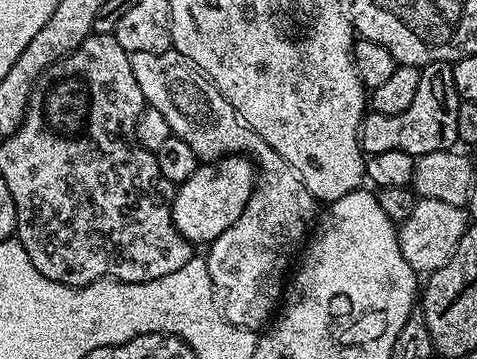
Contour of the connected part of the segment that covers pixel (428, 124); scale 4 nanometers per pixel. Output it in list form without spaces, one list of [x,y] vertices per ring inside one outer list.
[[[435,61],[420,69],[418,92],[414,95],[414,103],[406,107],[404,113],[393,117],[384,117],[375,111],[364,118],[360,130],[360,147],[365,154],[371,155],[382,151],[406,151],[413,159],[428,152],[452,149],[457,144],[458,107],[461,100],[454,87],[454,71],[447,61]]]

